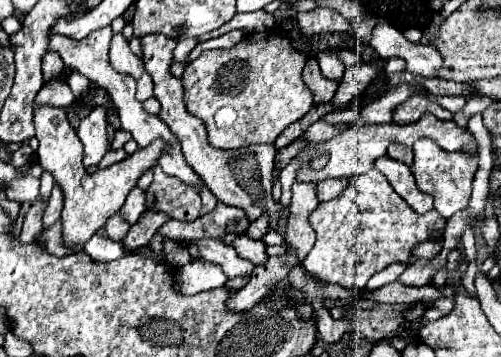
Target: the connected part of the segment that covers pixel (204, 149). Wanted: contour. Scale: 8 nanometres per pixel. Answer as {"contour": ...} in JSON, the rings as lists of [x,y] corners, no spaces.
{"contour":[[[150,34],[142,38],[144,68],[152,76],[154,96],[162,104],[162,110],[158,114],[160,120],[166,122],[172,134],[180,140],[186,162],[194,168],[194,172],[204,180],[204,184],[222,204],[244,208],[246,218],[250,222],[260,218],[260,212],[266,212],[268,228],[276,230],[282,218],[282,212],[284,212],[282,202],[276,202],[272,196],[272,170],[274,170],[276,148],[272,144],[252,144],[252,146],[238,148],[238,150],[214,150],[206,140],[204,122],[186,112],[186,106],[182,102],[182,82],[170,74],[174,46],[176,46],[176,40],[162,36],[162,34]]]}

